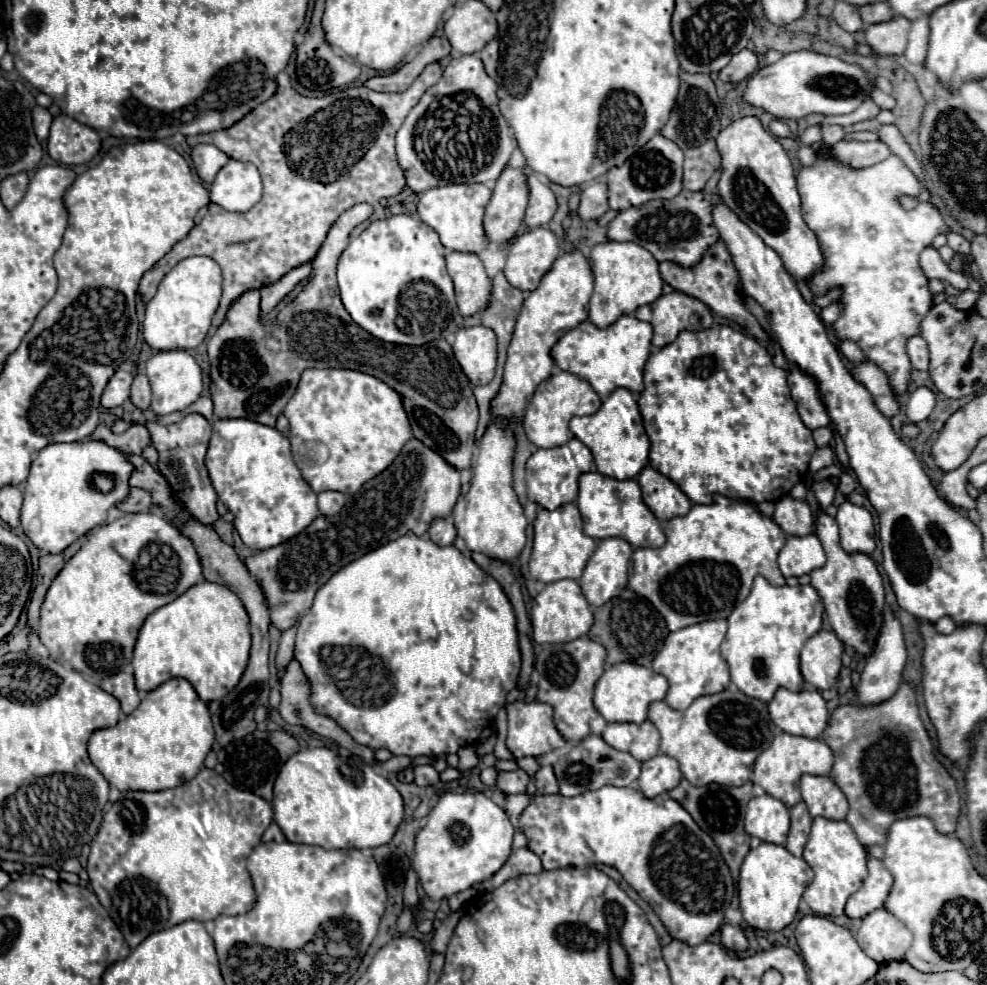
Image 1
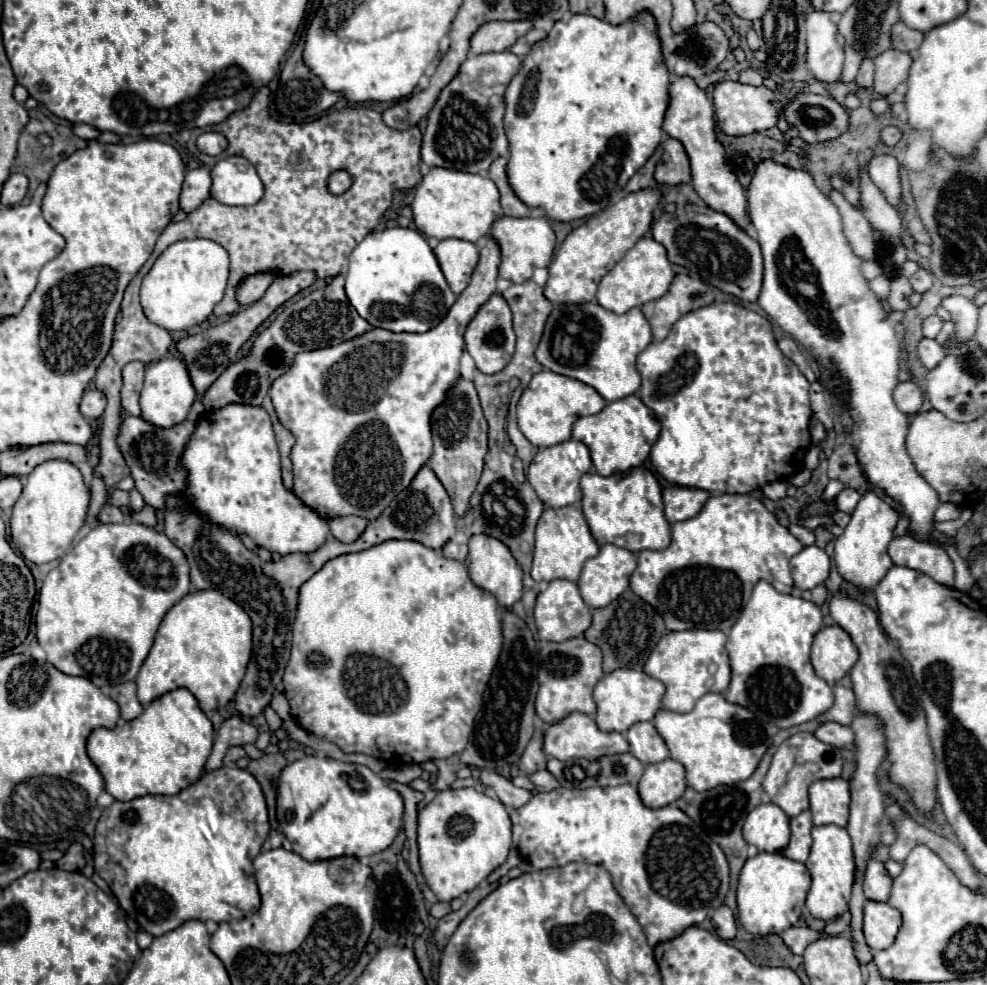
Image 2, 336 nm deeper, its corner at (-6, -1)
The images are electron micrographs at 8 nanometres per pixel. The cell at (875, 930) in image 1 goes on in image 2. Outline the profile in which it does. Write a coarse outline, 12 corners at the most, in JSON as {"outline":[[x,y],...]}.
{"outline":[[865,902],[865,940],[893,944],[901,914],[887,902]]}

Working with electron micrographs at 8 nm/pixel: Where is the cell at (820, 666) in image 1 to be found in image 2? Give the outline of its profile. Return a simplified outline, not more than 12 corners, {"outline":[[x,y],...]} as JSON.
{"outline":[[841,626],[815,634],[811,664],[829,686],[849,674],[857,646]]}

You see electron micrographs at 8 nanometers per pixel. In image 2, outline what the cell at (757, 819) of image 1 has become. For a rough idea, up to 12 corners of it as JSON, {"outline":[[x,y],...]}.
{"outline":[[777,804],[749,812],[743,838],[759,852],[789,844],[789,818]]}

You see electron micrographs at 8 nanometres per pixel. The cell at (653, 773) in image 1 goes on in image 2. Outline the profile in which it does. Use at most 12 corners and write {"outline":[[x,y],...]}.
{"outline":[[677,760],[649,764],[639,780],[647,808],[673,804],[685,792]]}

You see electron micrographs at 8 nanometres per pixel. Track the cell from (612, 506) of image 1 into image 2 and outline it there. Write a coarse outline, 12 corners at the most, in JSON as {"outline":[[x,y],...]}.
{"outline":[[647,468],[581,478],[599,546],[671,542],[661,486]]}

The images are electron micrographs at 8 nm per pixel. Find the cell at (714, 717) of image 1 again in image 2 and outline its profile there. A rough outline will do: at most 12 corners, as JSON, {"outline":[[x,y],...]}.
{"outline":[[705,694],[653,724],[697,792],[747,780],[771,744]]}

